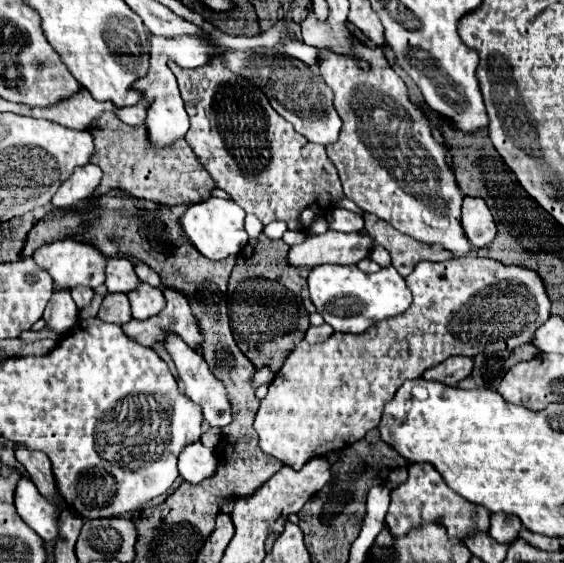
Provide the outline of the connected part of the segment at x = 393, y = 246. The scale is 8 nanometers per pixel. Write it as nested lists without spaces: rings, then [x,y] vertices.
[[[365,212],[363,214],[365,220],[365,232],[373,238],[373,242],[381,244],[393,258],[393,266],[395,270],[405,278],[413,266],[421,260],[431,260],[431,262],[443,262],[449,260],[453,256],[449,256],[449,252],[445,252],[445,248],[437,248],[437,246],[429,246],[429,244],[421,244],[417,240],[413,240],[407,234],[401,234],[399,230],[395,230],[393,226],[389,226],[385,220]]]

